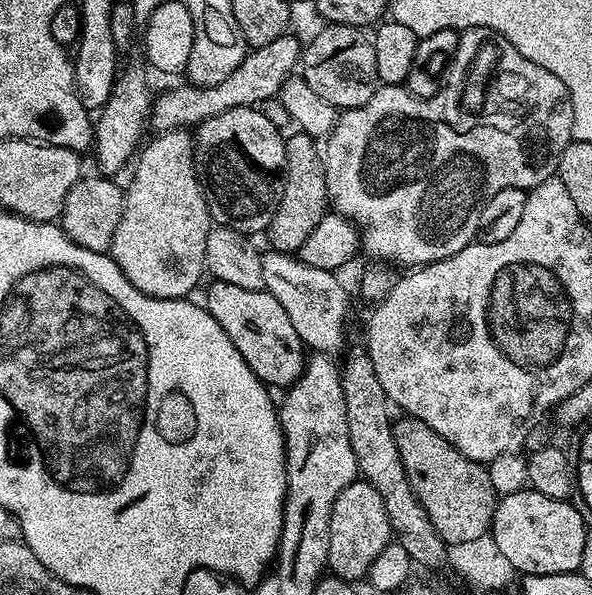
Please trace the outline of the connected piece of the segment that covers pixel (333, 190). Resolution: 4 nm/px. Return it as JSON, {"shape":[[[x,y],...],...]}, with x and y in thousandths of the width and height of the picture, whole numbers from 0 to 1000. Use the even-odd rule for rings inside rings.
{"shape":[[[799,44],[777,55],[769,89],[775,96],[775,111],[758,106],[738,161],[699,165],[681,145],[642,143],[632,161],[617,175],[595,185],[581,185],[568,197],[566,213],[549,234],[546,262],[546,281],[552,291],[552,329],[564,358],[591,366],[610,382],[610,420],[615,429],[620,425],[627,437],[645,437],[654,444],[676,440],[677,445],[688,447],[681,450],[706,450],[723,440],[743,440],[747,434],[765,430],[779,424],[779,417],[804,405],[809,392],[806,370],[813,363],[813,350],[828,333],[840,329],[846,316],[880,316],[895,323],[921,303],[939,297],[948,255],[954,255],[958,244],[968,237],[968,185],[890,185],[890,192],[883,192],[883,185],[870,185],[870,192],[863,192],[856,178],[870,171],[870,158],[877,158],[877,138],[850,138],[850,145],[843,145],[843,131],[836,131],[836,124],[829,124],[829,138],[823,138],[823,104],[816,104],[816,97],[823,97],[823,77],[809,84],[809,71],[823,71],[823,55],[828,52],[823,44]],[[796,91],[802,91],[802,104],[796,104],[796,111],[782,111],[782,97],[796,97]],[[782,124],[802,124],[802,131],[789,131],[789,138],[796,138],[789,151],[782,151]]]}

